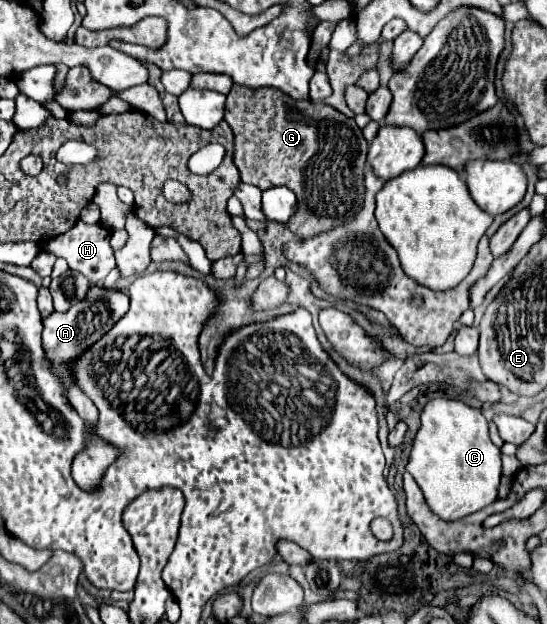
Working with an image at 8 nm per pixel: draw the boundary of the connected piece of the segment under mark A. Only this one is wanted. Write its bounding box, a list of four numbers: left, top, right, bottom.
[42,286,128,382]

